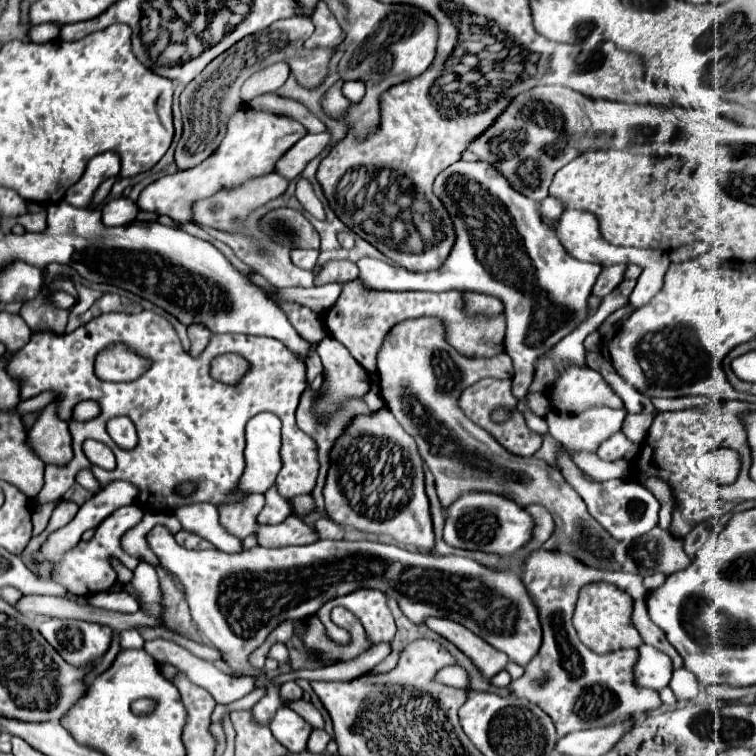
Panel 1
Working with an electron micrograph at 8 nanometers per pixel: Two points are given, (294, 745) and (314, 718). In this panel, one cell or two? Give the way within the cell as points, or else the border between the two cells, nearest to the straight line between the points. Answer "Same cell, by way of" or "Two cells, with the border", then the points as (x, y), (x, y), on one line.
Two cells, with the border (283, 706), (289, 707), (290, 709), (293, 709), (296, 713), (298, 713), (298, 715), (301, 715), (313, 727), (313, 729)

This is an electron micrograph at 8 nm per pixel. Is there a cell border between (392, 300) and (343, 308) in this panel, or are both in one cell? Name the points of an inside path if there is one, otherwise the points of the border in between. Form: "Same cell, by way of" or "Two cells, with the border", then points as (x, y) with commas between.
Same cell, by way of (371, 310)

